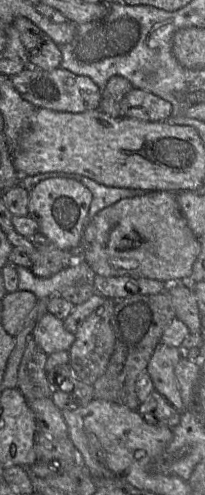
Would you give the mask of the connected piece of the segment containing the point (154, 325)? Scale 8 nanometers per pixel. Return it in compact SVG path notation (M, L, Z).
M167 290L158 294L138 294L112 300L114 300L112 325L115 346L105 371L92 385L94 397L138 411L142 402L136 392L137 377L146 372L147 365L156 346L162 341L164 330L176 318L175 307Z

